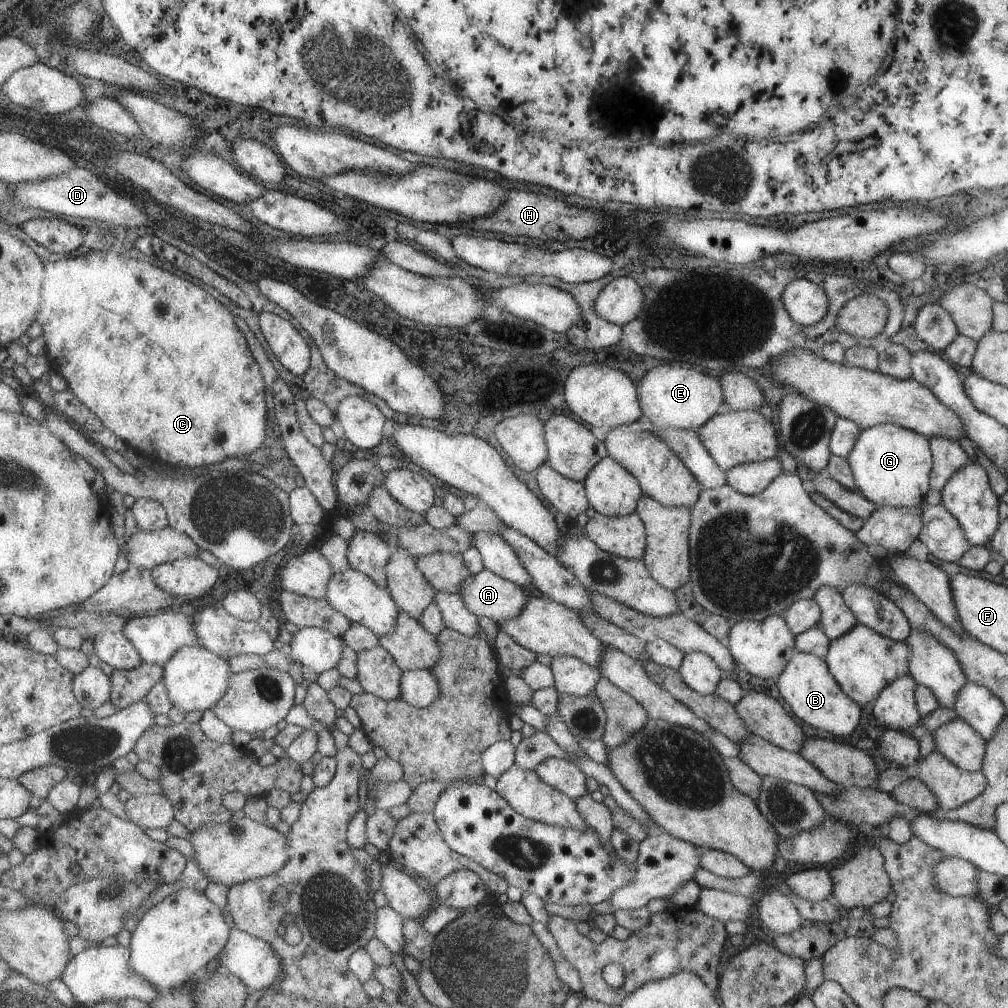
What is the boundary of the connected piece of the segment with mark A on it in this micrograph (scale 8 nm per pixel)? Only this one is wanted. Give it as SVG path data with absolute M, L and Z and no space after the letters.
M487 568L463 582L461 596L471 612L495 623L520 616L530 598L518 584Z

